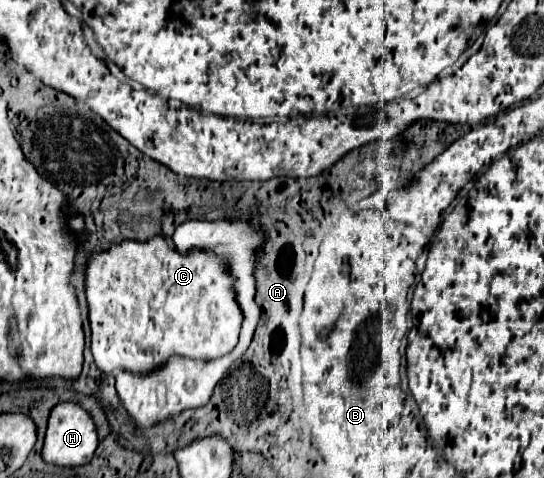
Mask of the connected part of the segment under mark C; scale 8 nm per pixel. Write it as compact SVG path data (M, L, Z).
M155 237L149 243L123 241L107 253L95 255L87 267L87 299L89 323L93 331L93 357L97 367L103 373L123 369L147 371L163 365L173 353L191 359L215 359L229 353L233 345L237 345L241 325L241 311L233 297L231 285L233 279L227 273L227 267L221 265L219 257L199 251L179 255L175 249L169 249L163 237Z

